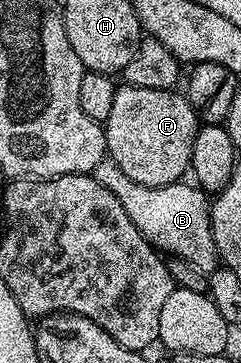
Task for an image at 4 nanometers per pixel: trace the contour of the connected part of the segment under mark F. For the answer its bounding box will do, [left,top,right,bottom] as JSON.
[103,84,199,188]

